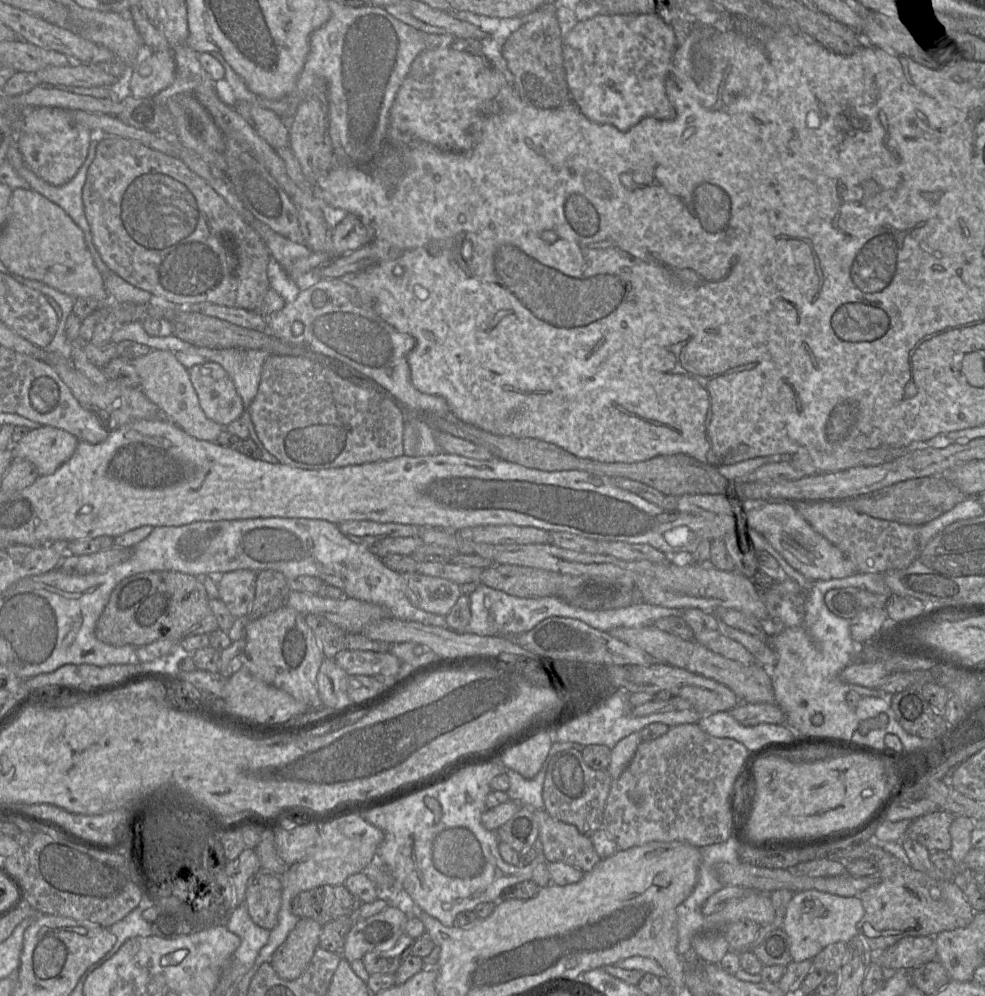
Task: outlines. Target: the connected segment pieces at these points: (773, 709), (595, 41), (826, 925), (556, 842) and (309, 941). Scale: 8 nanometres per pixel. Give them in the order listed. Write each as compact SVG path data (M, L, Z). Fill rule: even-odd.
M745 703L729 710L729 714L743 726L755 726L762 723L782 724L785 716L776 703Z
M664 14L596 15L578 22L562 41L563 67L571 101L590 121L627 131L646 117L672 119L675 111L665 93L665 78L678 45Z
M815 889L794 892L786 907L782 929L789 938L789 948L793 962L812 960L826 946L836 943L848 943L858 934L857 923L864 916L865 910L858 896L843 897Z
M532 809L532 814L538 825L539 840L543 846L546 862L564 862L586 873L601 861L590 836L580 833L576 826L551 817L545 809Z
M310 918L297 922L271 956L270 964L280 978L295 980L302 975L319 947L322 926Z

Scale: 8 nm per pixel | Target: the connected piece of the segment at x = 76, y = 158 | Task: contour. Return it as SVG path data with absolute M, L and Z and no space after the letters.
M37 107L26 111L23 126L19 132L18 150L23 156L29 169L45 182L61 186L69 182L83 165L91 143L91 130L77 123L73 116L73 110L59 107Z

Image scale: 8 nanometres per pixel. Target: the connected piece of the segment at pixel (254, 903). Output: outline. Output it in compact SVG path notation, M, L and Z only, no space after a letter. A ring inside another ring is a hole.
M258 871L249 878L245 903L256 925L267 930L272 930L276 926L282 890L283 879L269 872Z

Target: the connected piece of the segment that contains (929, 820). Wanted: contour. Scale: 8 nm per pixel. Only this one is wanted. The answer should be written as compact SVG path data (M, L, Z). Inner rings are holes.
M945 810L927 813L914 819L905 835L923 845L928 851L949 852L952 845L949 828L954 818L952 813Z

